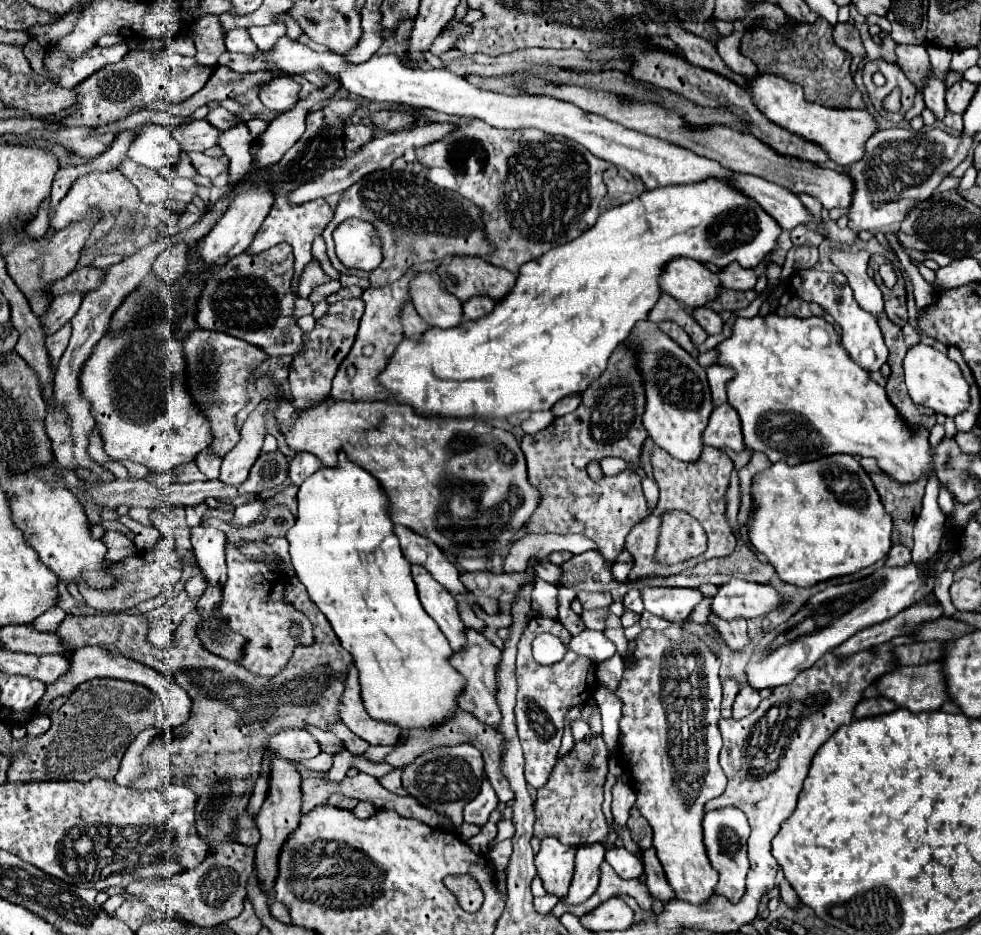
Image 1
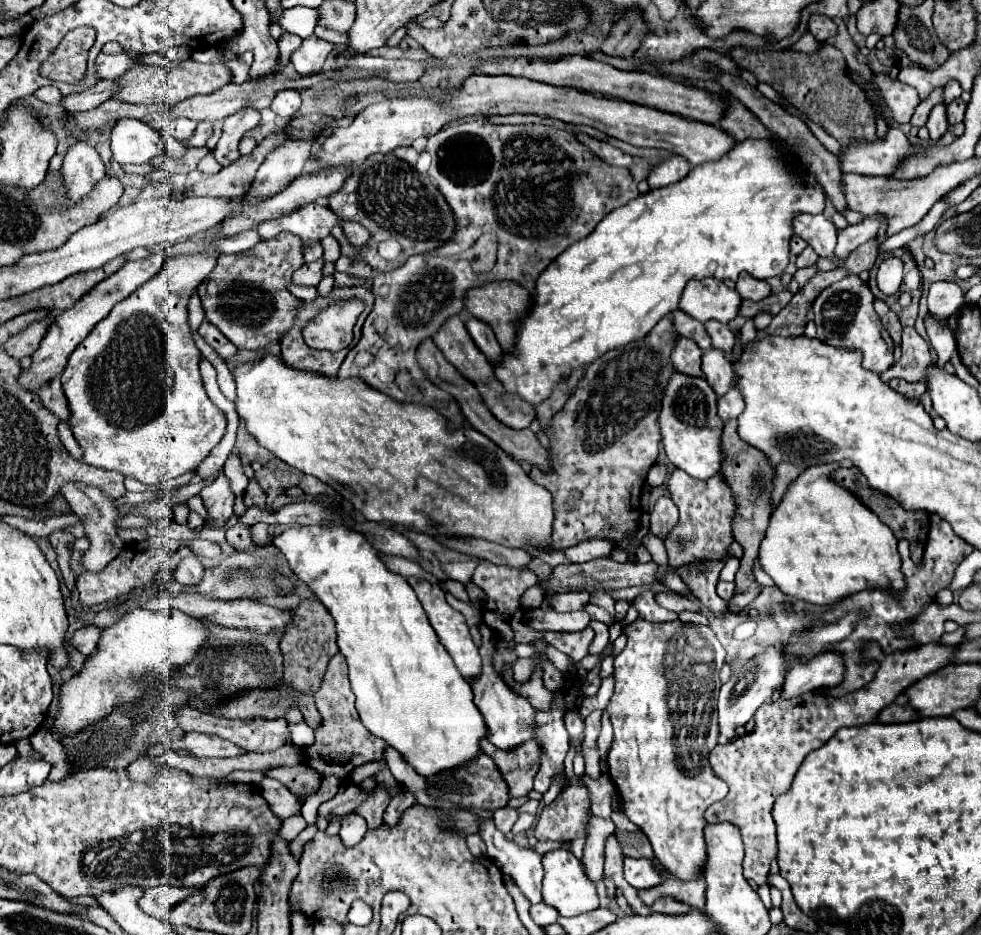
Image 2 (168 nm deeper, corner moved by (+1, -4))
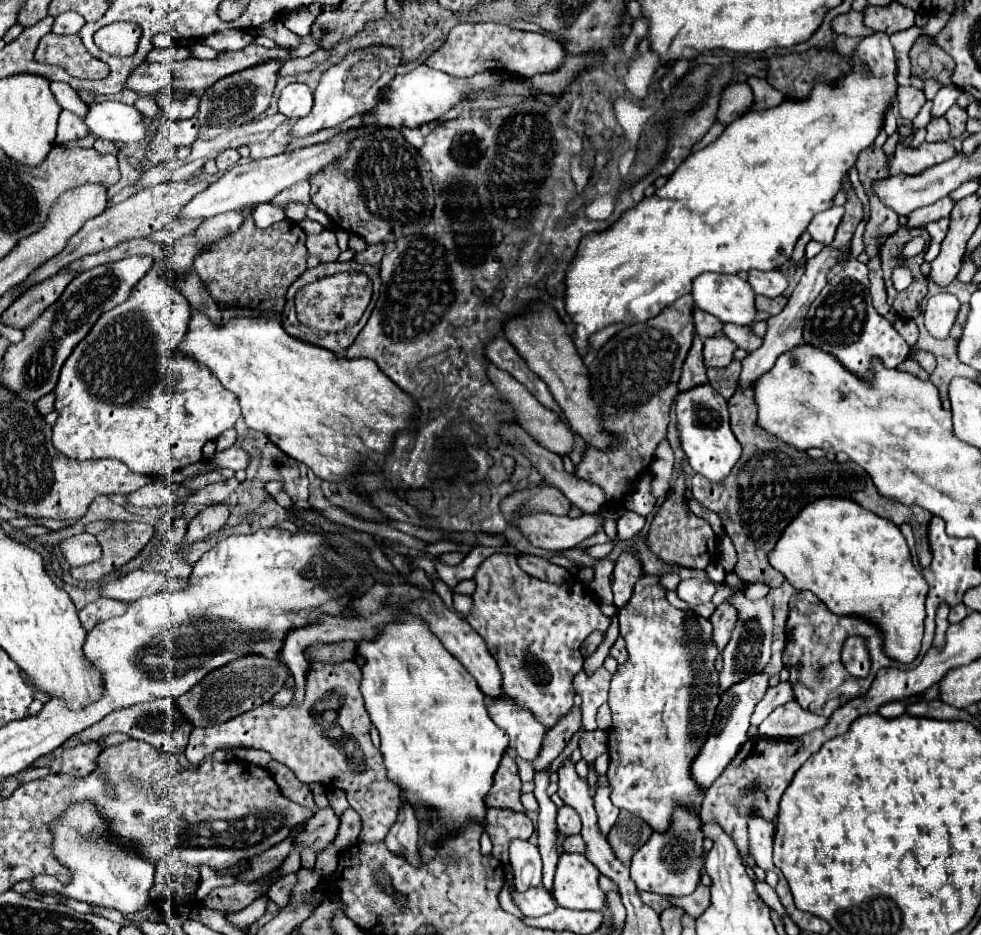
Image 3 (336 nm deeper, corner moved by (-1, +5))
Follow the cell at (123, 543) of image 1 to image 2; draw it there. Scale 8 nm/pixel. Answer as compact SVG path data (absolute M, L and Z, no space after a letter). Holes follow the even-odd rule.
M66 484L62 488L64 492L64 498L66 502L70 504L70 508L74 510L74 514L78 514L80 522L84 524L84 532L86 532L86 538L90 542L88 550L82 554L80 558L80 564L84 566L84 570L88 572L100 572L108 562L112 562L124 548L124 542L118 538L116 534L116 526L114 526L114 520L118 518L118 512L116 512L116 506L112 500L100 496L100 490L96 488L88 488L84 484Z

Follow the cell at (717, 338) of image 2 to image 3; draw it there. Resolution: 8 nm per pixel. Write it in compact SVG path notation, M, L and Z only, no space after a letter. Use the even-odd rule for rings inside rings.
M724 323L722 333L724 333L730 341L734 341L740 349L744 349L744 351L748 351L748 353L752 353L754 349L758 349L758 347L762 345L762 339L756 337L750 327L734 327L734 323L728 323L728 325Z

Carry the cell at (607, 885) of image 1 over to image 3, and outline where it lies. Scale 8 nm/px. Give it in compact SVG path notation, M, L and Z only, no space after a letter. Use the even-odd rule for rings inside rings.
M698 883L698 887L694 889L694 893L688 897L688 895L684 897L670 897L666 896L668 901L672 901L674 905L678 905L678 907L682 907L690 917L700 917L702 913L704 913L704 909L710 905L710 889L706 887L706 885L702 885L702 883Z

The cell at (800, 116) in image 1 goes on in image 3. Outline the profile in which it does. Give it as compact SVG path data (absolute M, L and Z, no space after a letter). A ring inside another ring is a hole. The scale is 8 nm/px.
M938 141L938 143L922 143L918 147L912 145L896 145L894 155L888 159L886 169L890 175L898 175L898 173L918 173L924 171L926 167L932 167L936 163L942 163L950 157L954 157L954 147L946 141Z

